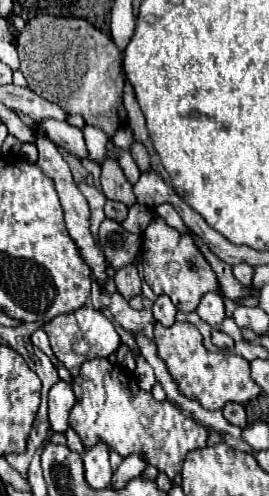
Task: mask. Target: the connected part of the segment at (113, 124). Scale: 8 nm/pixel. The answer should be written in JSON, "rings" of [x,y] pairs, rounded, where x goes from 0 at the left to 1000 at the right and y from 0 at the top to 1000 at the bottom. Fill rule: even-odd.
{"rings":[[[134,32],[97,48],[97,56],[59,77],[59,97],[74,109],[74,145],[104,161],[104,177],[126,181],[164,202],[216,210],[253,230],[297,230],[320,242],[320,250],[372,258],[379,266],[394,266],[401,278],[416,278],[439,266],[439,258],[476,242],[468,218],[454,210],[461,194],[461,157],[446,149],[454,109],[394,69],[357,60],[320,40]]]}

